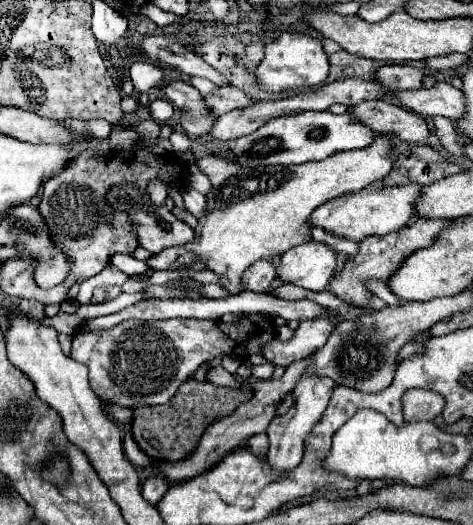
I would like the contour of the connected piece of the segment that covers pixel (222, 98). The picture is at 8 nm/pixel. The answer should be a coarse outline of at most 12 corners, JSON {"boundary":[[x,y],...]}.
{"boundary":[[216,88],[204,96],[206,108],[222,116],[254,104],[242,90]]}

